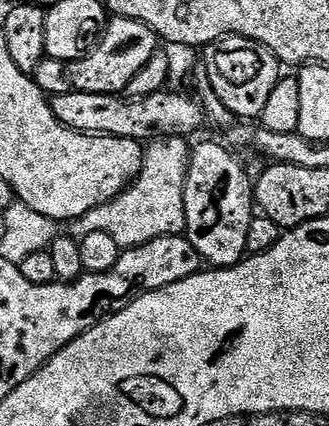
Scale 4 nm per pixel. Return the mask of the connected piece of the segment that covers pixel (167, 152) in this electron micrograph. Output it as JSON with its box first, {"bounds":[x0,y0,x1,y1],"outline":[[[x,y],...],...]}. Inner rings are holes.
{"bounds":[73,137,191,250],"outline":[[[159,137],[146,146],[143,166],[138,177],[109,203],[86,213],[74,222],[73,229],[79,237],[89,231],[105,231],[119,244],[120,250],[144,245],[154,237],[178,237],[186,234],[185,179],[187,163],[191,160],[188,138]]]}

